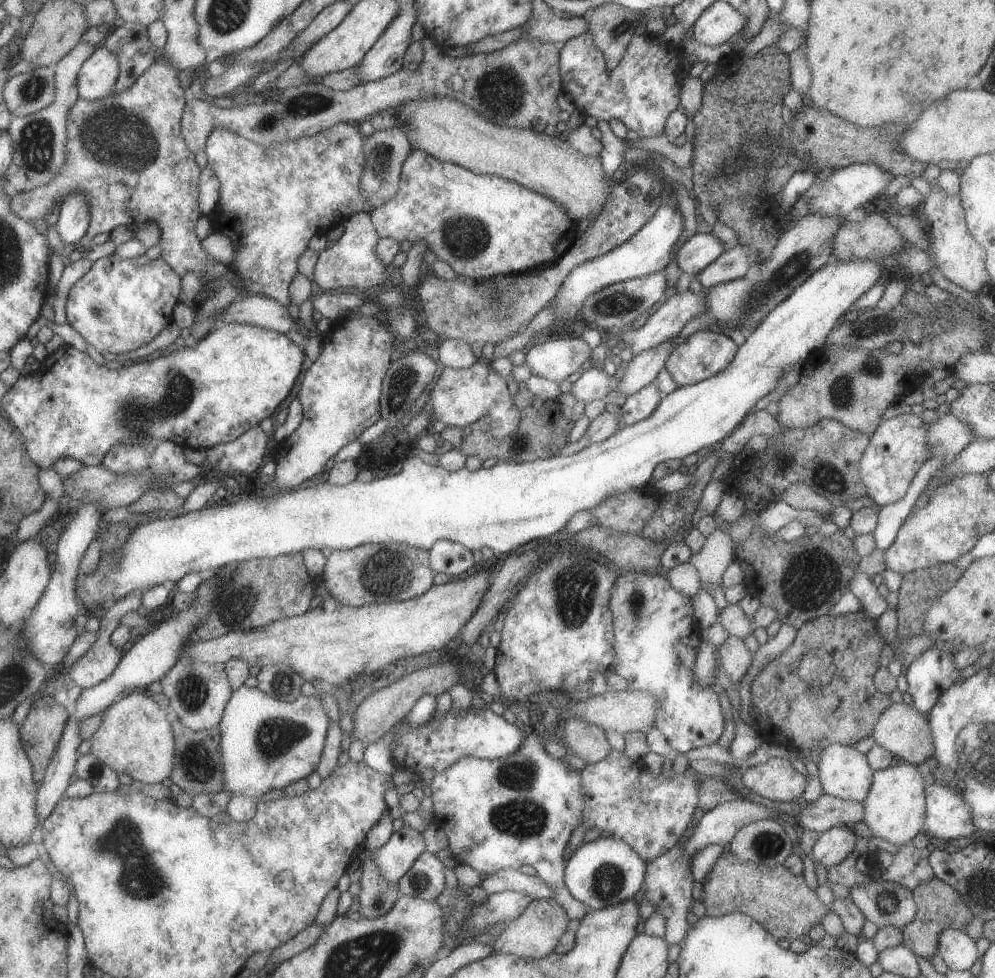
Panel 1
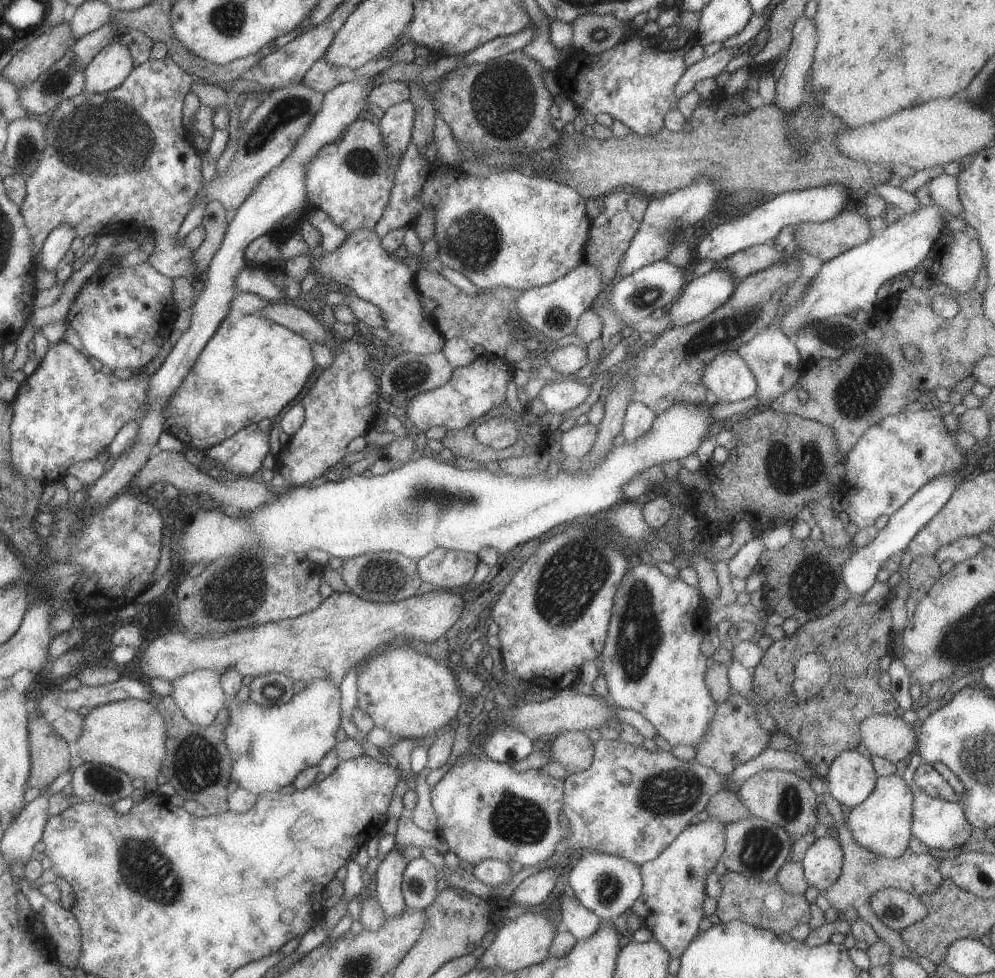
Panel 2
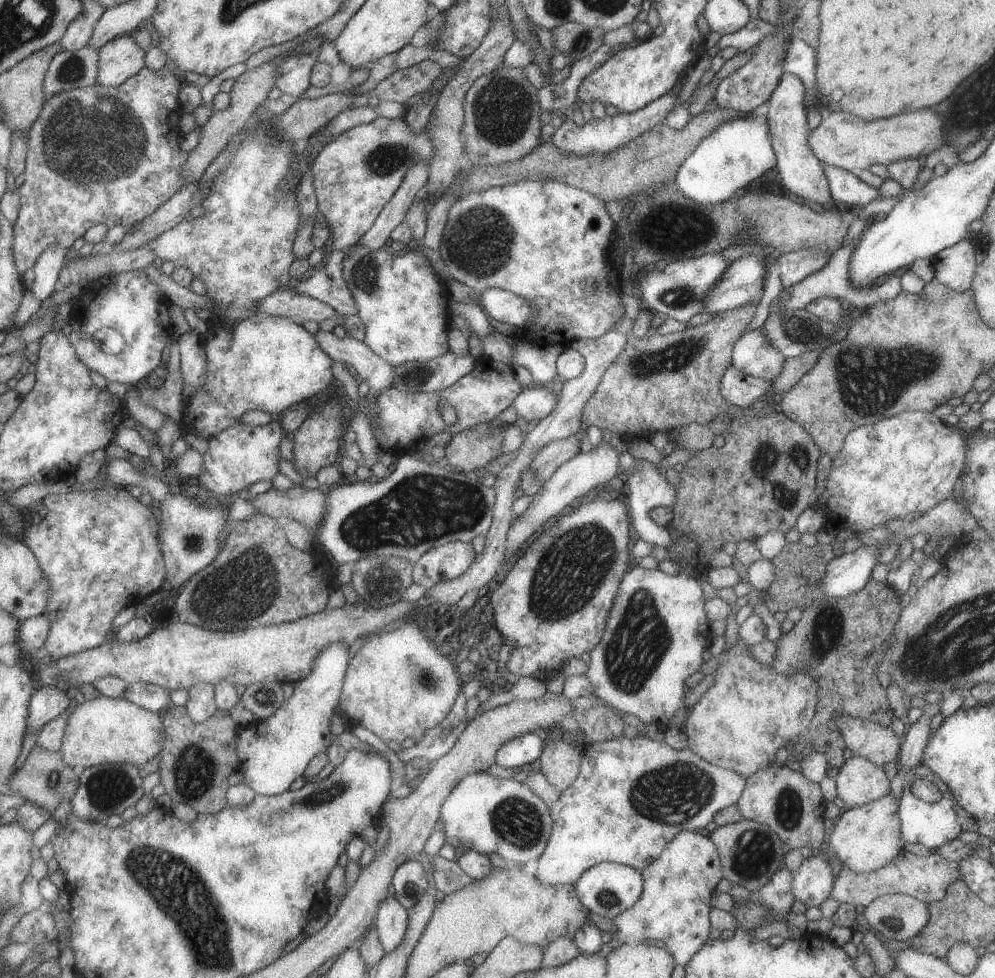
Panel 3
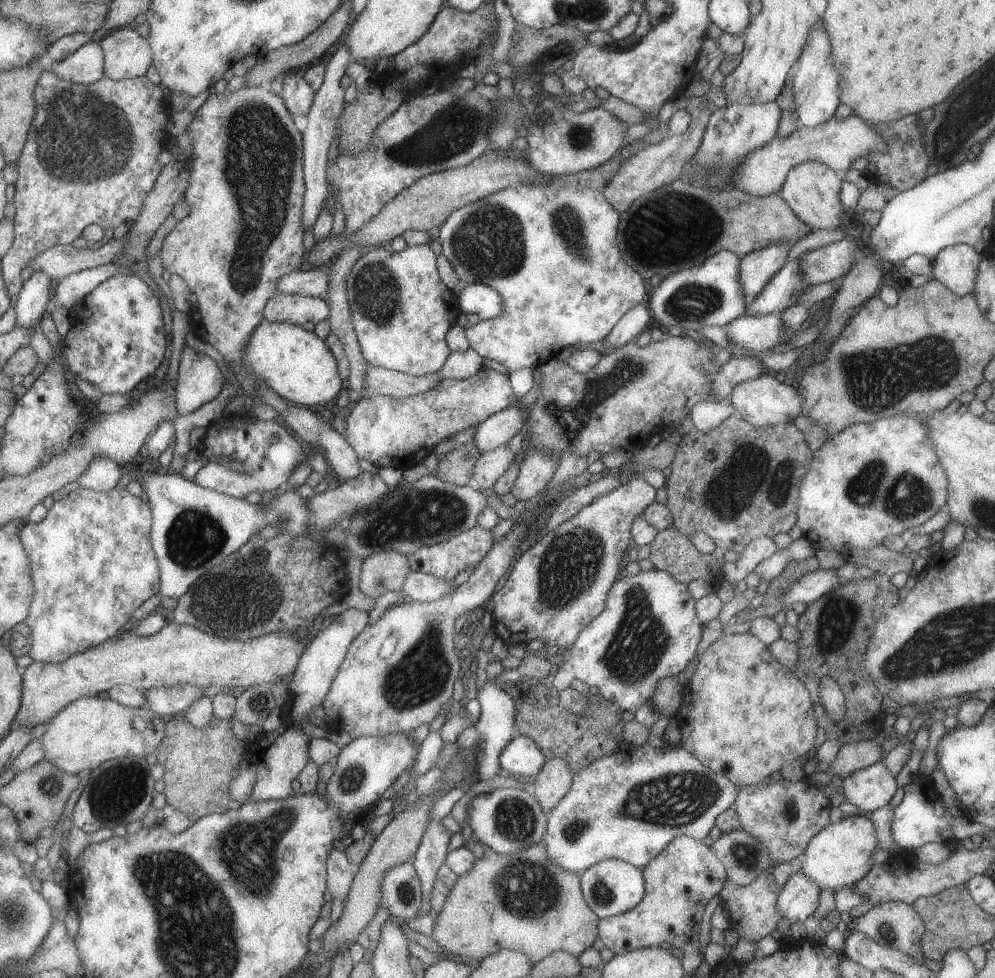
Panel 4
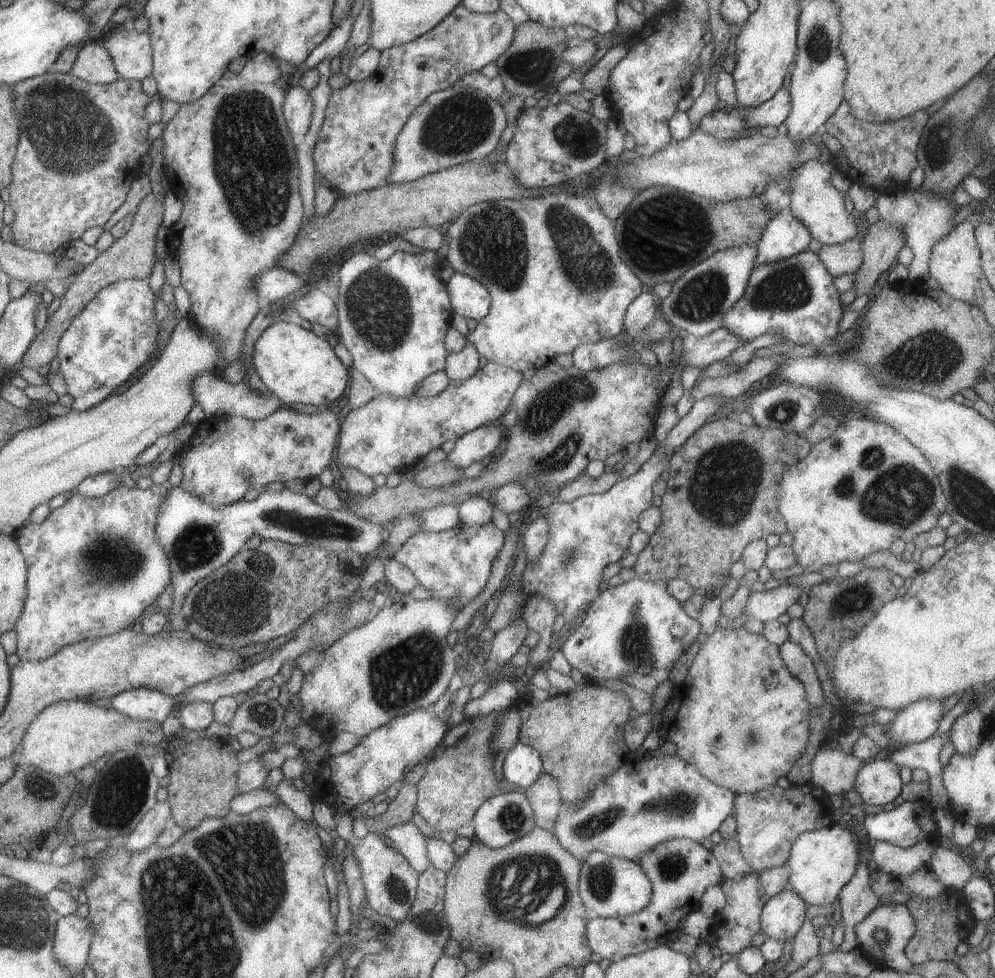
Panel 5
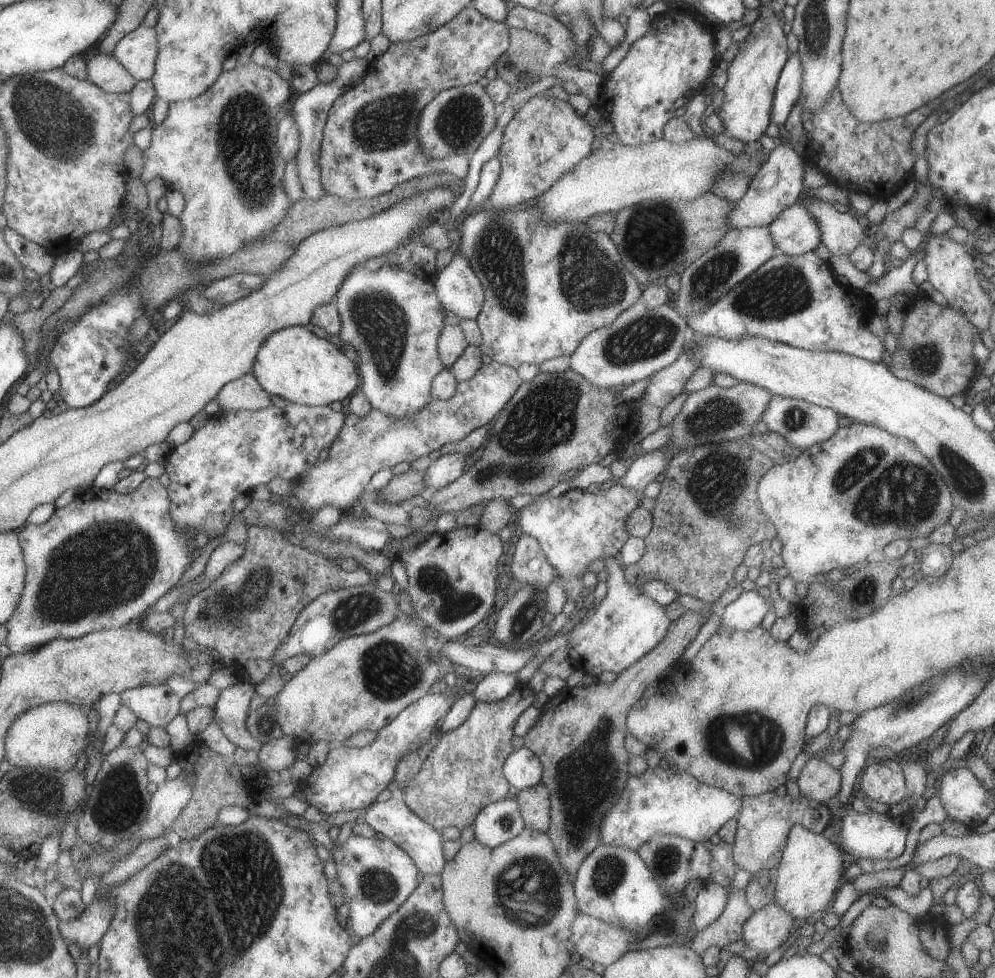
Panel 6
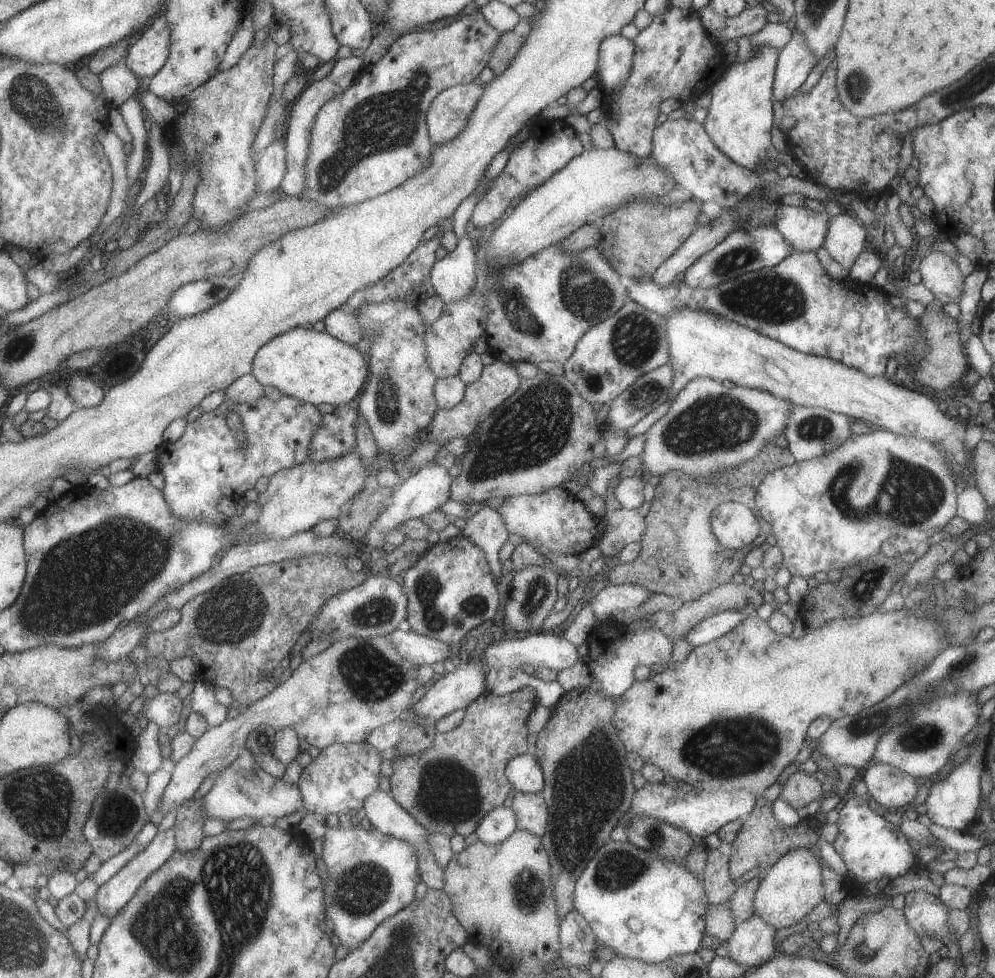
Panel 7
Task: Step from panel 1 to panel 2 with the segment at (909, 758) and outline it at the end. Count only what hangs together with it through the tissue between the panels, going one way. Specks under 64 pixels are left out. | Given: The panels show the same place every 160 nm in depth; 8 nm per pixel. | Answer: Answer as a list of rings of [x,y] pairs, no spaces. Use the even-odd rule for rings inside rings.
[[[879,713],[868,716],[859,723],[858,732],[861,736],[861,744],[864,744],[871,756],[878,756],[896,763],[915,752],[915,732],[911,728],[911,723],[906,723],[899,715]]]

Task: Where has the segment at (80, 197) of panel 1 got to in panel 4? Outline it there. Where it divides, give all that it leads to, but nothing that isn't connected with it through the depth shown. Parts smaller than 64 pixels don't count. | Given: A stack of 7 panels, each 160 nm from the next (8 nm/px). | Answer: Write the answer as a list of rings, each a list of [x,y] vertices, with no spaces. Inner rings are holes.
[[[34,270],[25,280],[23,290],[18,296],[18,303],[14,306],[17,314],[17,327],[35,328],[39,324],[47,301],[50,299],[54,286],[43,271]]]

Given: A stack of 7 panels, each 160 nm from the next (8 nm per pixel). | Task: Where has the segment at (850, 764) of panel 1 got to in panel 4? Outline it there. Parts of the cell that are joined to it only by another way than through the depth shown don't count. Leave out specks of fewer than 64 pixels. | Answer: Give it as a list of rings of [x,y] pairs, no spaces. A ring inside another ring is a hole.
[[[881,761],[844,776],[836,784],[846,802],[867,814],[887,804],[897,788],[893,774]]]

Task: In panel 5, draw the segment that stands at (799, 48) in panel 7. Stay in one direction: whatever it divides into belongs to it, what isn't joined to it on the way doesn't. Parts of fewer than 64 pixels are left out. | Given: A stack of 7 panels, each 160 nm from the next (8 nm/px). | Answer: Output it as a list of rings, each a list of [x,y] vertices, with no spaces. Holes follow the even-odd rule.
[[[782,87],[764,103],[756,107],[715,108],[703,116],[698,126],[704,133],[718,139],[740,139],[743,136],[759,132],[763,126],[778,126],[790,113],[790,93]]]

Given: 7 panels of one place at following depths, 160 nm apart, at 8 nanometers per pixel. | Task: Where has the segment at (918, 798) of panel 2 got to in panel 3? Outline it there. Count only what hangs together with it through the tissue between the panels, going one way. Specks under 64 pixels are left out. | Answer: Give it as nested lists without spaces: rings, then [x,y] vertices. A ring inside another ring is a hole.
[[[922,762],[914,764],[909,770],[906,770],[903,778],[902,795],[898,800],[898,819],[900,822],[901,838],[904,842],[920,842],[928,849],[933,850],[945,844],[945,842],[957,838],[962,831],[959,827],[955,810],[953,810],[953,804],[955,803],[954,796],[949,788],[946,787],[946,784]],[[915,777],[927,778],[933,782],[942,794],[942,798],[938,802],[928,803],[913,796],[909,791],[909,786],[911,786],[911,782],[913,782]]]

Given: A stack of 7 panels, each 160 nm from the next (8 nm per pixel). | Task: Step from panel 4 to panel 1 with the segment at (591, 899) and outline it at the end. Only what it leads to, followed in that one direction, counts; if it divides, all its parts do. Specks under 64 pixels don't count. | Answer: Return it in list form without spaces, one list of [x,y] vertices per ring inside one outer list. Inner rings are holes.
[[[604,836],[577,847],[564,865],[564,887],[588,910],[602,909],[633,898],[644,881],[646,864],[623,840]]]

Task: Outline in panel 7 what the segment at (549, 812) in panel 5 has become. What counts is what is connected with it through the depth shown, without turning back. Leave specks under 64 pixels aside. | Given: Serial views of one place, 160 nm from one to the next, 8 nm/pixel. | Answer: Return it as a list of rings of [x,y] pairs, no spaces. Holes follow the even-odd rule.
[[[516,791],[511,802],[510,807],[516,816],[516,828],[526,830],[541,838],[548,821],[548,810],[543,795],[540,792]]]

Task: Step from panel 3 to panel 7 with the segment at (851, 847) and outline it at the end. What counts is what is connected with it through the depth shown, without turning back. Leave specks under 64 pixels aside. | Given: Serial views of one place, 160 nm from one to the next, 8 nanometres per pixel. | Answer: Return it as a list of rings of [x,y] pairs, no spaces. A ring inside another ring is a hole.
[[[797,847],[784,852],[774,863],[769,863],[761,874],[762,880],[753,899],[754,914],[775,930],[799,922],[823,901],[823,879],[821,879],[823,866],[825,864],[821,858],[815,858],[810,848]]]

